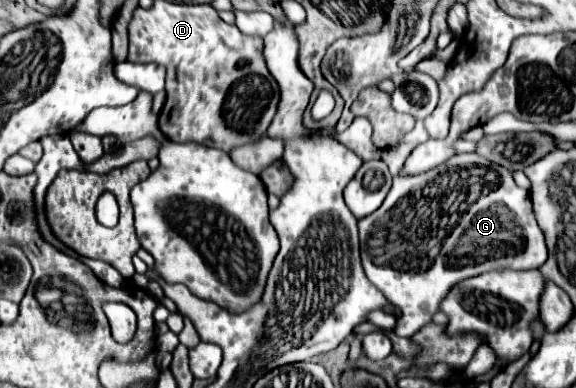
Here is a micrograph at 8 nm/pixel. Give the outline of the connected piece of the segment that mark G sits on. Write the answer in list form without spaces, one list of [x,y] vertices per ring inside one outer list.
[[[478,153],[454,155],[444,165],[438,165],[434,171],[424,175],[396,175],[382,207],[360,219],[358,229],[366,277],[386,295],[386,299],[390,299],[392,305],[400,307],[402,317],[394,331],[405,338],[410,338],[423,326],[432,323],[432,317],[440,311],[442,299],[446,299],[446,295],[462,279],[488,271],[538,269],[548,259],[546,239],[534,219],[528,191],[514,183],[512,173],[506,167],[490,163]]]

